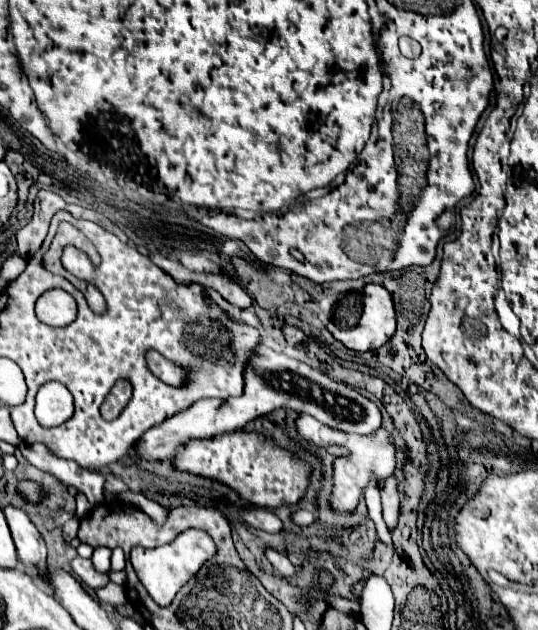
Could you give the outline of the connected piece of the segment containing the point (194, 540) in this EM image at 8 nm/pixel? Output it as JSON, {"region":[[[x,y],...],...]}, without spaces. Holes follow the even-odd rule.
{"region":[[[188,529],[184,531],[176,541],[158,547],[158,549],[144,549],[144,547],[134,547],[130,551],[130,563],[146,587],[146,591],[158,601],[160,605],[168,605],[170,599],[174,599],[176,591],[192,577],[198,573],[204,561],[208,561],[216,553],[214,541],[208,537],[208,533],[198,531],[198,529]],[[172,551],[172,553],[170,553]]]}

